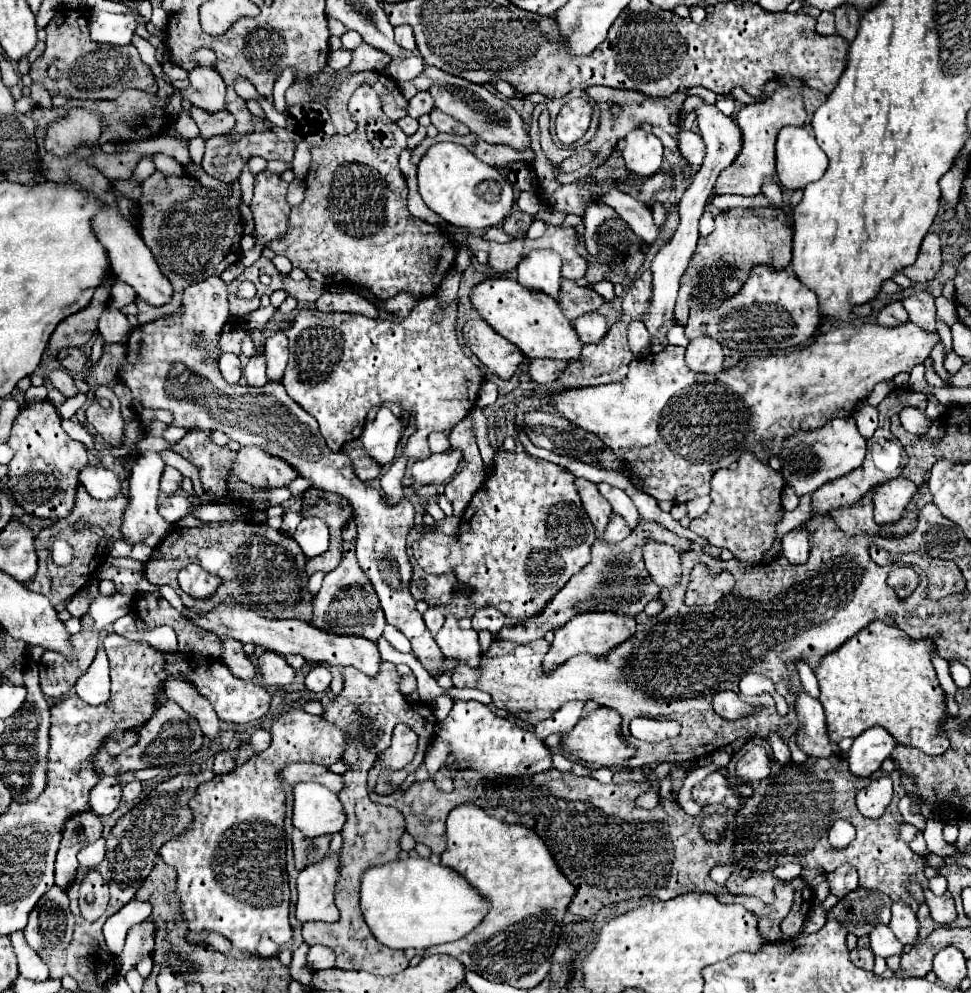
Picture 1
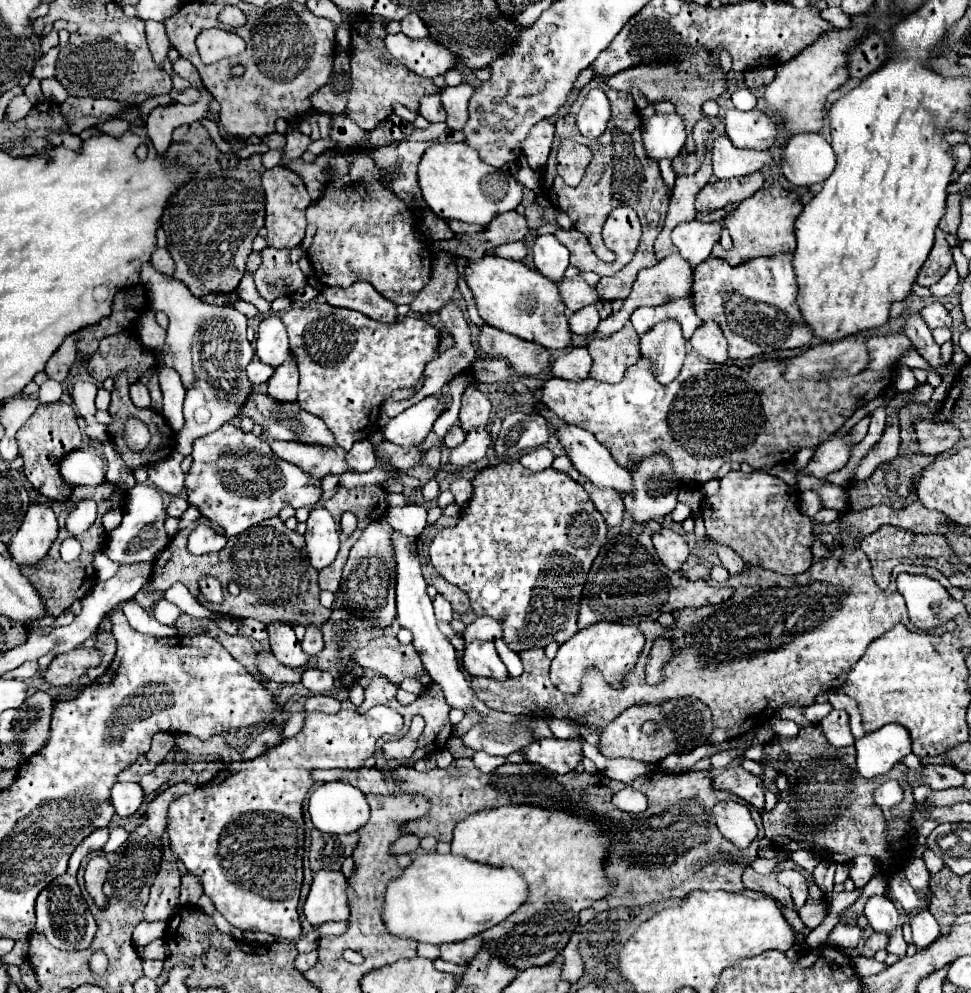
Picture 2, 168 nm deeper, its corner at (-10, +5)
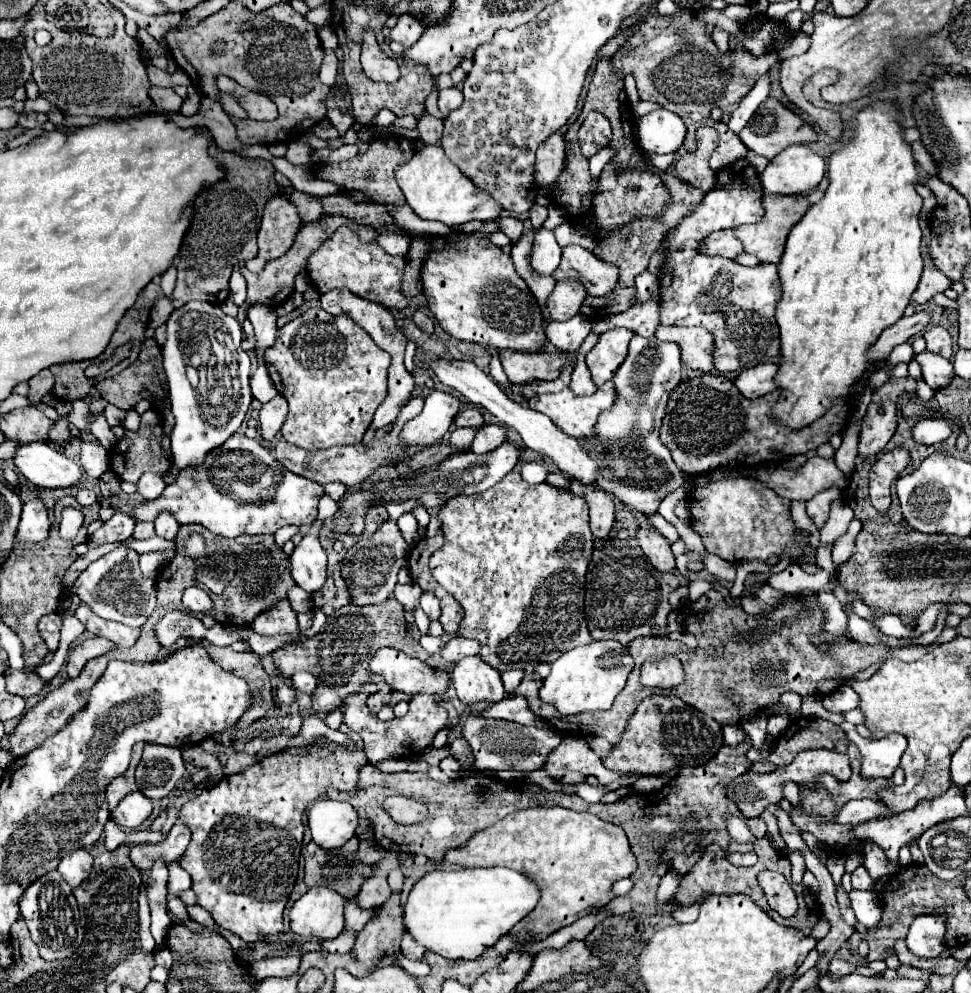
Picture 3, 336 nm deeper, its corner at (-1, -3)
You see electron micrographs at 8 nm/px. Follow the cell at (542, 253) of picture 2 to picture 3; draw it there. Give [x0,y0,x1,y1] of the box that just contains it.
[531,228,561,276]

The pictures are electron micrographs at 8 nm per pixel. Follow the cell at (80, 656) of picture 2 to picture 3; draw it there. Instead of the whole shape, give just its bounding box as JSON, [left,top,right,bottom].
[7,670,45,698]

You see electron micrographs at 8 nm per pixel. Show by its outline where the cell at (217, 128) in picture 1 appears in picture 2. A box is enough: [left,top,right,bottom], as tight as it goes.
[170,88,200,104]

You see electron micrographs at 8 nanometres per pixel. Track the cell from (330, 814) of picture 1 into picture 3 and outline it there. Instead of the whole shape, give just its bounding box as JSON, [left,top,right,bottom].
[309,798,357,850]

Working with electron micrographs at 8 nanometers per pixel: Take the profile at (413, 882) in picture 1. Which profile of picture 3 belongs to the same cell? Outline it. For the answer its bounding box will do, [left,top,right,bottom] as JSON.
[403,868,539,960]

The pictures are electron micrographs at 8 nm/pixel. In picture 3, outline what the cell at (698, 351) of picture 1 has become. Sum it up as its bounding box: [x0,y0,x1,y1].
[655,326,713,372]

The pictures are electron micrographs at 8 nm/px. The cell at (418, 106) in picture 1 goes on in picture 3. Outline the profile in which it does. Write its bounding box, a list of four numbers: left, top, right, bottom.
[417,116,443,144]

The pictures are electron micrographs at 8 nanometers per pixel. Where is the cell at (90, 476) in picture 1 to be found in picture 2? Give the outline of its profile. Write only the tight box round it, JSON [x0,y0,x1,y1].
[60,450,106,486]

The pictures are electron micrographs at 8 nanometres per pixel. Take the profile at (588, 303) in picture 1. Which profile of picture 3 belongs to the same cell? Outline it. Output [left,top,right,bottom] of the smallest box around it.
[547,278,587,320]

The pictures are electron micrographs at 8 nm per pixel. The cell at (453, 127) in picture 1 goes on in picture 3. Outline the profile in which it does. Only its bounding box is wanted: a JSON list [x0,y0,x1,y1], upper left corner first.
[439,88,463,114]

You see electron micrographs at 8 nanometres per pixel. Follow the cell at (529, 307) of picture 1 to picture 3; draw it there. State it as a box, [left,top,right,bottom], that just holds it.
[421,218,547,350]

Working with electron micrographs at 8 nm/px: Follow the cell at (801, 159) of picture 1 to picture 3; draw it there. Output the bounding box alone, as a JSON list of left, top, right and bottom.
[759,144,825,194]

